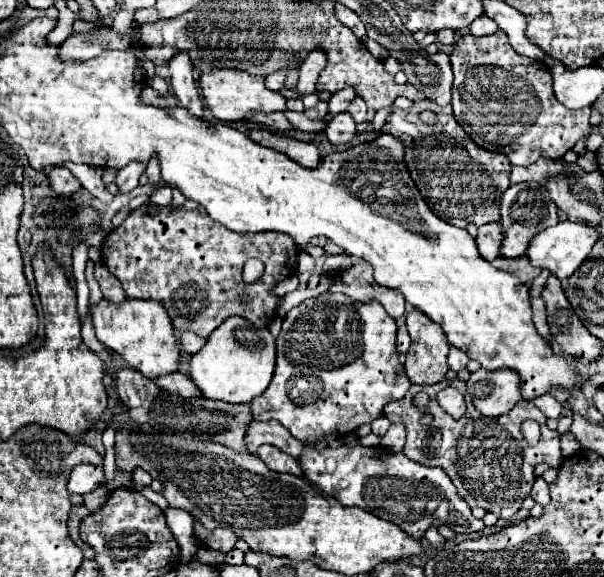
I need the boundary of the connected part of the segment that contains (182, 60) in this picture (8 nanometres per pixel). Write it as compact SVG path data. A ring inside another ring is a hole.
M186 51L176 53L168 61L168 69L170 69L170 75L172 75L170 85L172 85L172 91L174 91L174 97L184 107L188 107L188 111L194 117L202 117L204 109L202 109L202 101L200 101L200 95L198 95L198 87L196 87L196 81L194 81L194 75L192 75L194 67L192 67L190 55Z

